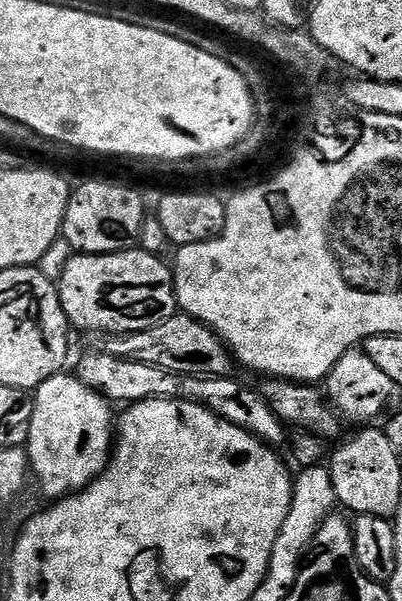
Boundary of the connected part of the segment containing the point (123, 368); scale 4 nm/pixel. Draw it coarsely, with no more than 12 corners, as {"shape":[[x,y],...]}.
{"shape":[[92,351],[77,376],[109,403],[196,401],[264,445],[288,440],[258,388]]}

